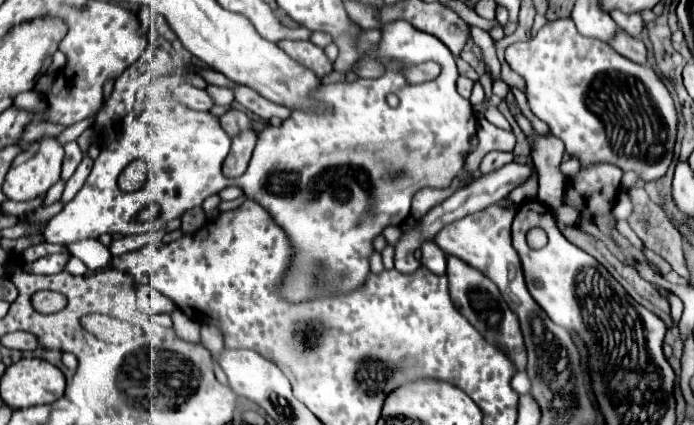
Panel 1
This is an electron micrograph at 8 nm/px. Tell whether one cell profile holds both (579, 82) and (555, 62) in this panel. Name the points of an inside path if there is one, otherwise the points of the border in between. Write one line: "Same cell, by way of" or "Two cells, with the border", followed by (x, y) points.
Same cell, by way of (566, 70)

